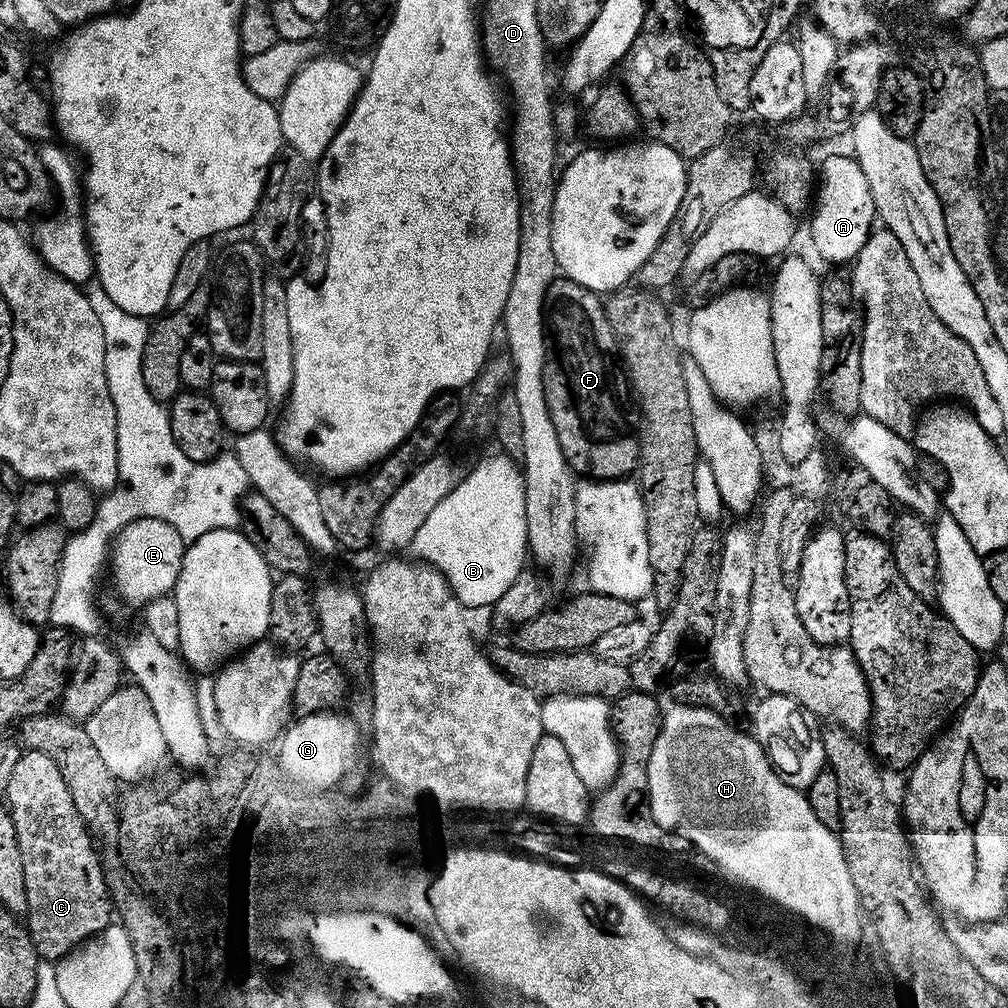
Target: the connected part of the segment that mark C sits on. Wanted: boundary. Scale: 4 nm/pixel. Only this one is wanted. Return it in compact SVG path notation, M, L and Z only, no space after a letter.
M27 749L12 771L5 799L22 855L23 885L26 886L27 902L26 927L40 958L46 962L56 962L112 922L114 909L104 878L104 866L103 863L100 864L101 857L95 841L52 756Z

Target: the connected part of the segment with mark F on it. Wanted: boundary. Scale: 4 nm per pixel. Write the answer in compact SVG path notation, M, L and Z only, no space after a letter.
M553 280L544 299L544 335L548 345L544 359L546 410L550 410L550 422L554 422L554 430L569 469L593 480L631 477L640 467L641 415L634 403L629 377L622 367L617 338L607 320L601 297L573 280Z

